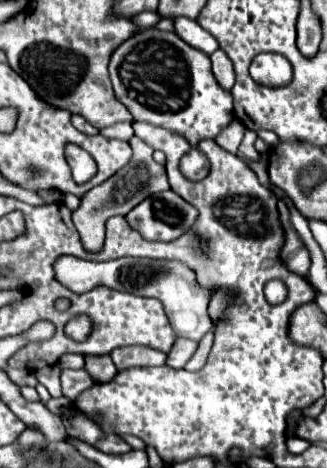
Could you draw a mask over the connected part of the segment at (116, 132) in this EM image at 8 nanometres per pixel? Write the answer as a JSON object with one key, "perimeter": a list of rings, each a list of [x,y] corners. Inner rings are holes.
{"perimeter":[[[118,122],[114,126],[104,128],[100,134],[108,138],[118,138],[118,140],[130,140],[130,136],[134,136],[134,130],[132,130],[132,122]]]}

